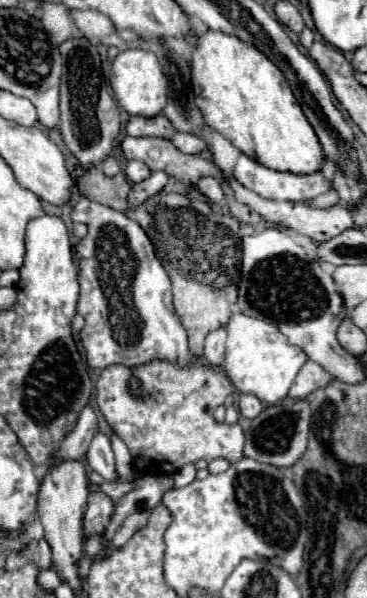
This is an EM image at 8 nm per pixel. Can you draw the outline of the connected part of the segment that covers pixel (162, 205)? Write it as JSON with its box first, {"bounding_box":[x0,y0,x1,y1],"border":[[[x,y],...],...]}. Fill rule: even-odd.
{"bounding_box":[79,168,241,356],"border":[[[99,168],[89,170],[89,174],[83,172],[83,176],[79,180],[81,194],[89,194],[89,198],[93,198],[95,202],[101,202],[101,204],[105,204],[109,208],[115,208],[115,210],[127,214],[131,220],[139,222],[139,226],[145,230],[145,234],[149,236],[149,240],[155,246],[157,258],[161,260],[163,268],[167,270],[167,274],[169,274],[169,278],[173,282],[173,302],[175,302],[175,310],[177,310],[177,314],[181,318],[181,324],[187,330],[189,350],[195,356],[201,356],[203,354],[205,334],[209,330],[215,330],[217,326],[227,324],[229,318],[231,318],[231,304],[237,302],[237,278],[239,278],[239,268],[241,268],[239,220],[233,218],[233,216],[215,214],[211,210],[211,206],[207,202],[203,202],[203,200],[191,200],[191,198],[187,198],[183,194],[165,194],[165,192],[145,200],[137,208],[129,208],[127,194],[129,194],[131,186],[133,184],[125,178],[123,172],[109,178]]]}

